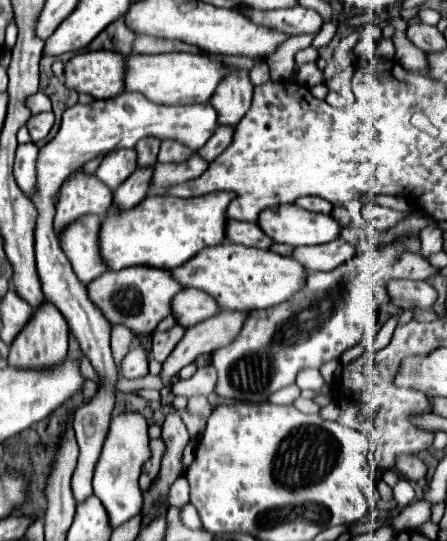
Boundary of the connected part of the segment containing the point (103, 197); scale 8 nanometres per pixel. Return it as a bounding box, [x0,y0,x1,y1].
[54,174,110,238]

